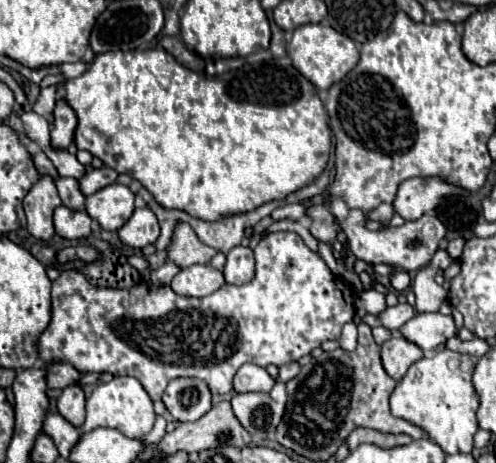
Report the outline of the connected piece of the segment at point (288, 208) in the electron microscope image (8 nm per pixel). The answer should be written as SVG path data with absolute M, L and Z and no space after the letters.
M293 203L293 205L285 205L285 207L279 207L271 213L273 221L281 221L281 219L293 219L293 221L299 221L305 217L305 203Z

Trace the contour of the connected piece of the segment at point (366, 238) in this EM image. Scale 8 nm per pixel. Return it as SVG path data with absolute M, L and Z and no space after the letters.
M353 209L349 217L341 223L341 227L349 239L349 249L357 259L369 265L385 263L391 267L401 267L405 271L417 271L429 265L433 253L437 251L439 241L445 237L445 227L435 215L423 215L415 221L407 221L401 227L385 227L381 231L369 231L365 229L365 213Z

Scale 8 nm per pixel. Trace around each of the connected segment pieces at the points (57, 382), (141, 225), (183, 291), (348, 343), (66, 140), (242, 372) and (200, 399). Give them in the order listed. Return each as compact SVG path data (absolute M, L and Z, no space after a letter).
M53 363L47 367L45 381L47 381L49 389L65 389L71 383L75 383L79 377L81 375L73 367L69 367L67 363Z
M149 207L135 209L131 219L119 229L121 243L137 249L143 249L149 243L155 243L157 237L159 237L159 223L155 213Z
M191 265L173 277L171 289L183 297L205 297L217 291L223 283L223 273L211 265Z
M347 323L343 327L343 333L339 337L339 345L345 351L355 351L355 347L357 347L357 327L355 327L355 323Z
M61 97L55 105L55 121L53 121L53 131L51 131L51 145L55 149L67 149L67 145L73 141L77 127L77 115L69 107L69 103Z
M245 363L239 367L233 379L235 393L249 393L249 391L271 391L275 379L263 369L253 363Z
M173 379L165 395L163 403L177 421L197 421L211 409L211 391L199 379Z

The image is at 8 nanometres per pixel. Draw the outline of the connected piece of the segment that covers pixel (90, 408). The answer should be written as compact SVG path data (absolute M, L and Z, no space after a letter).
M113 377L109 383L101 383L93 389L91 397L87 399L87 413L81 431L93 431L97 427L111 427L119 429L129 439L139 439L153 429L155 411L149 393L143 389L139 379L135 377Z

